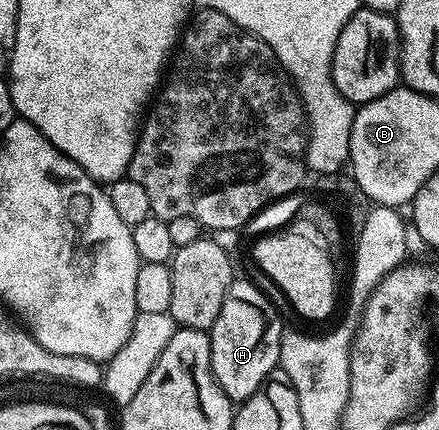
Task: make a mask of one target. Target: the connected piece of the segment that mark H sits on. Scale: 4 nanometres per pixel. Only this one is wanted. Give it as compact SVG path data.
M250 280L233 281L226 292L226 300L222 300L222 312L218 312L218 320L214 320L210 331L210 360L212 361L212 375L222 388L222 392L233 402L245 402L268 379L268 375L280 365L279 344L286 326L280 323L281 311L272 305L259 288Z

